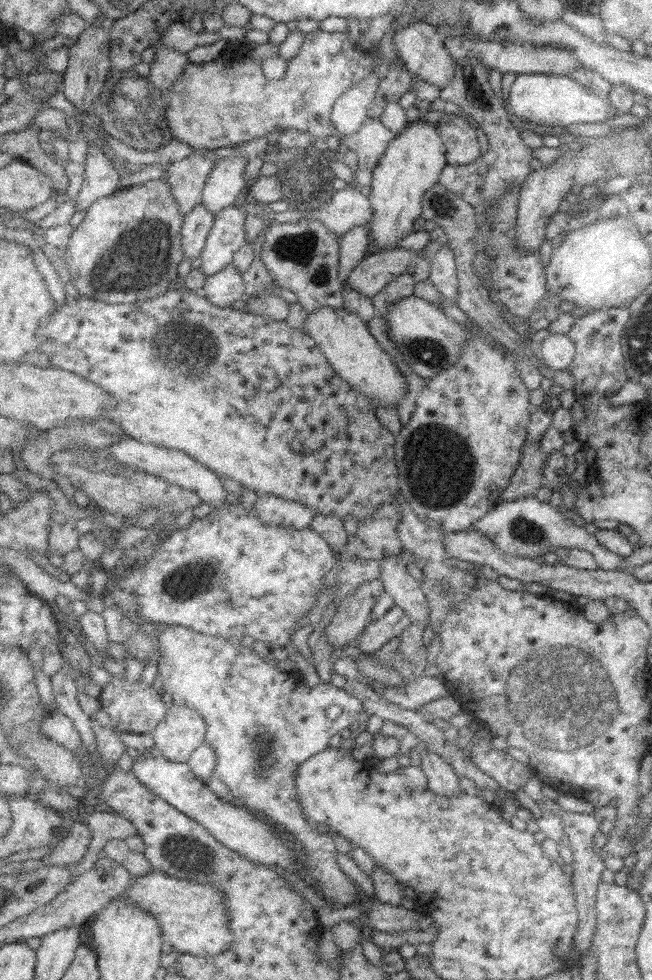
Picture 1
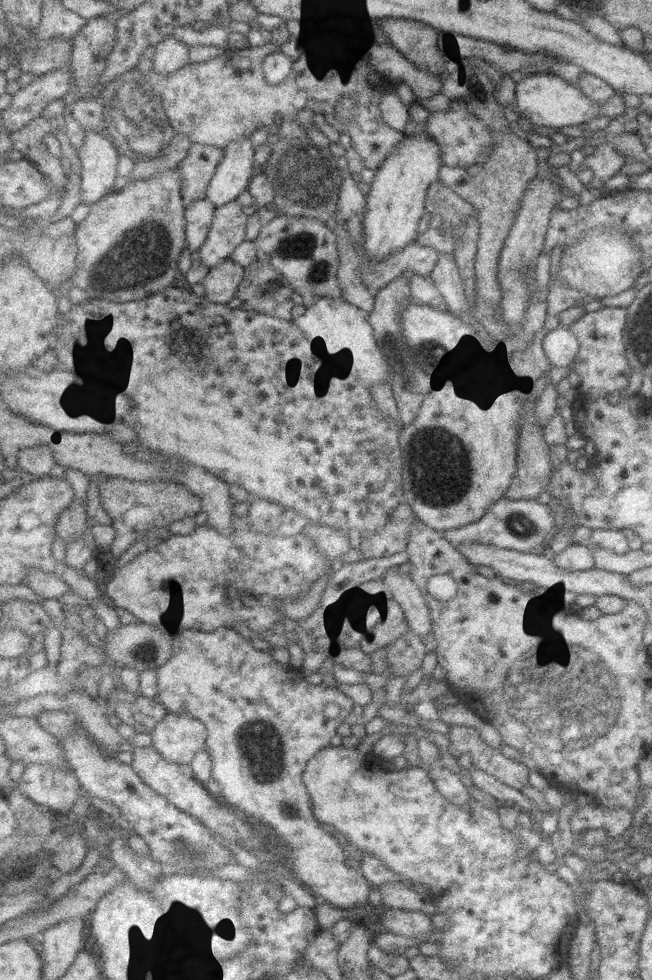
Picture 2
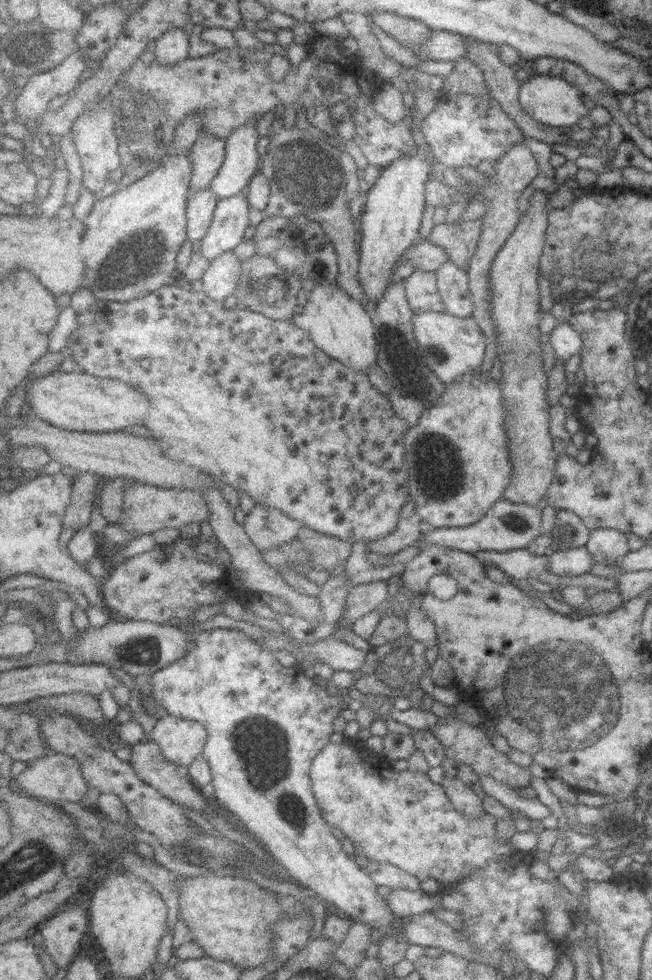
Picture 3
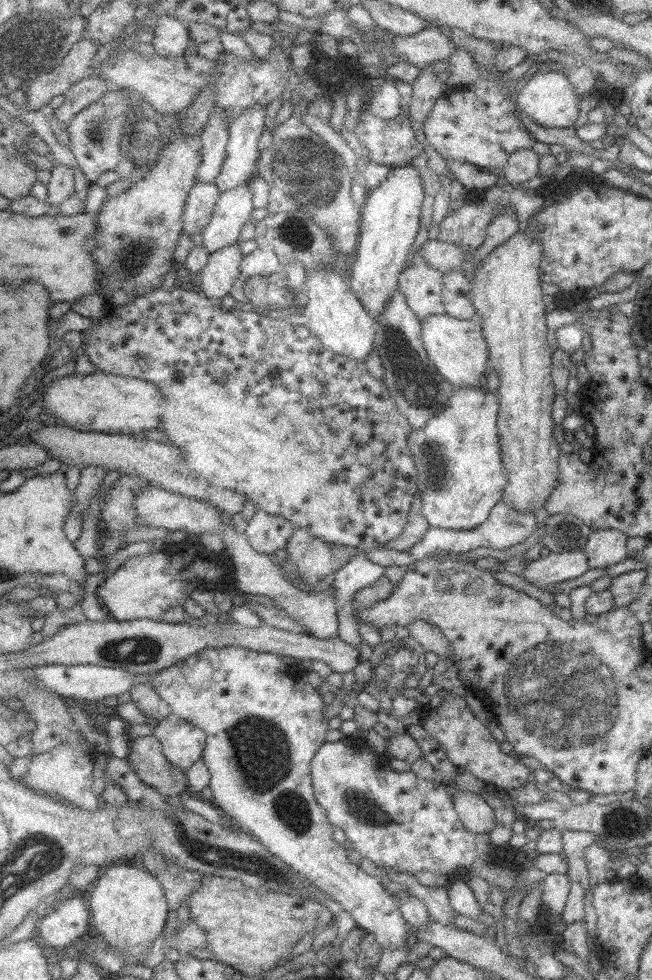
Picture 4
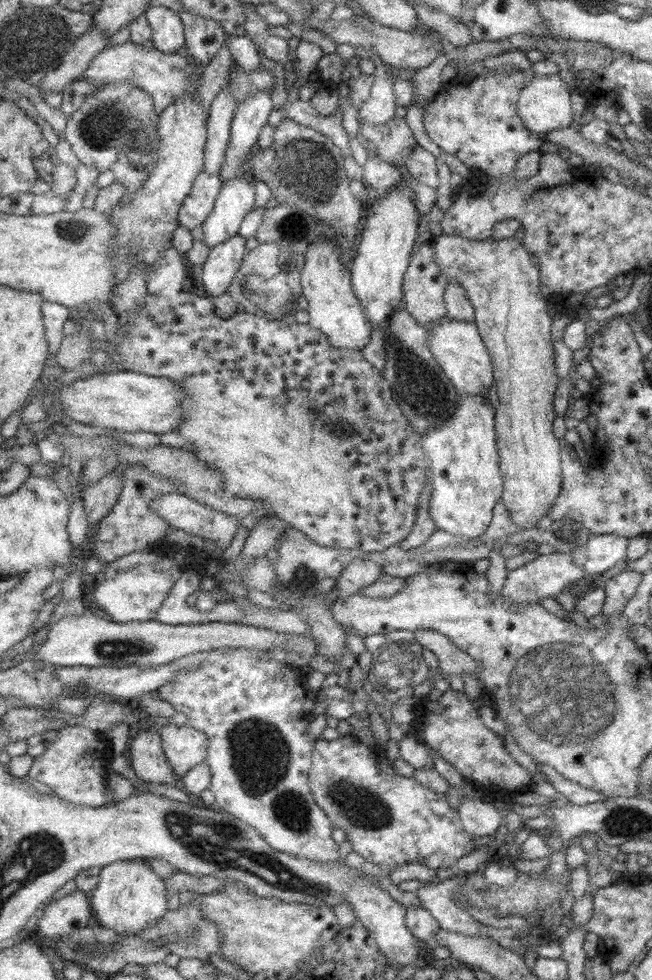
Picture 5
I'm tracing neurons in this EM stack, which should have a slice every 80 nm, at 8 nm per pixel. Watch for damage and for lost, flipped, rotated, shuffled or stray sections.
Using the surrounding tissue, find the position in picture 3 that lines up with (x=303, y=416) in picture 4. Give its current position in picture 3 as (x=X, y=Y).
(x=303, y=416)

